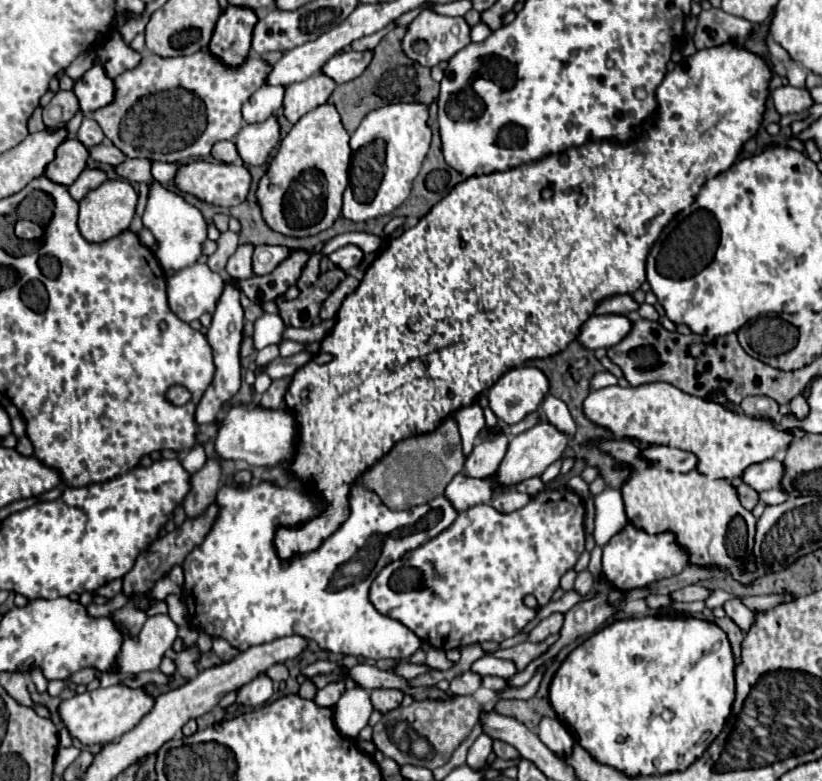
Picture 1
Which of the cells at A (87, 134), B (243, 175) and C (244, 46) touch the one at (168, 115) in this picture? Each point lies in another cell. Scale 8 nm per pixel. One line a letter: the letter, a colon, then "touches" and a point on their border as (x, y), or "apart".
A: touches (99, 126)
B: touches (193, 159)
C: touches (220, 60)

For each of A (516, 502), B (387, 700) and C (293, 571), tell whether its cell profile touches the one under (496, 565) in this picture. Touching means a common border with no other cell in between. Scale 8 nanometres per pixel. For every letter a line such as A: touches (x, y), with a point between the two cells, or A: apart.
A: touches (510, 511)
B: apart
C: touches (393, 561)

